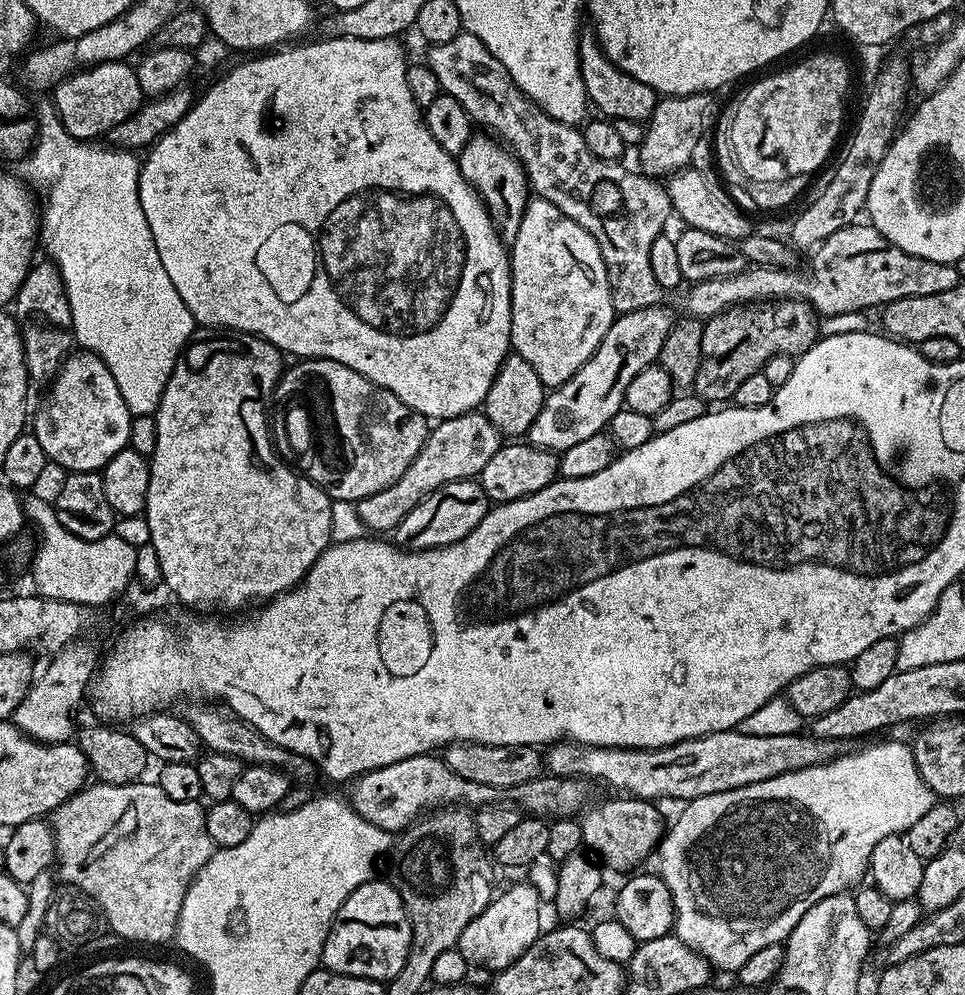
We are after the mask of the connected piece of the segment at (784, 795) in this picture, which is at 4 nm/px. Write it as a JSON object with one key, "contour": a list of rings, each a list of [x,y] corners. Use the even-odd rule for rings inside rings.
{"contour":[[[884,740],[881,744],[868,744],[857,752],[847,752],[823,763],[810,765],[808,768],[778,774],[778,778],[766,778],[766,782],[754,782],[750,786],[694,798],[681,807],[684,809],[673,824],[671,821],[670,827],[658,845],[658,857],[660,856],[658,874],[666,882],[670,898],[674,902],[676,911],[674,934],[679,940],[686,942],[686,946],[705,956],[713,969],[720,971],[721,968],[724,972],[735,973],[742,966],[742,962],[747,962],[758,950],[787,941],[794,926],[800,921],[802,914],[810,910],[810,906],[822,902],[822,898],[830,898],[839,892],[848,892],[863,881],[860,880],[863,876],[865,879],[872,862],[874,846],[878,846],[882,838],[907,833],[908,828],[914,826],[914,822],[918,822],[918,818],[922,818],[922,814],[926,814],[926,810],[930,810],[932,805],[937,803],[938,798],[930,790],[930,786],[922,782],[922,774],[918,774],[914,754],[907,743],[904,745],[900,740]]]}

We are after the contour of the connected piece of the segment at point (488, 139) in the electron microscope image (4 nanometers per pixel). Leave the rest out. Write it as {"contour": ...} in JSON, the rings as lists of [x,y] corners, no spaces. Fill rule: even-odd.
{"contour":[[[473,134],[470,142],[458,154],[462,178],[480,195],[500,239],[511,242],[518,234],[522,214],[530,199],[528,175],[520,160],[495,135]]]}

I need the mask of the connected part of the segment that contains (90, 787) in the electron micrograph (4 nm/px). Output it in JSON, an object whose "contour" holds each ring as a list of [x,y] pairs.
{"contour":[[[92,782],[81,788],[80,791],[75,792],[69,800],[58,805],[56,811],[51,813],[50,816],[52,832],[56,836],[54,868],[58,873],[59,879],[65,885],[82,890],[86,894],[90,894],[90,898],[94,898],[94,902],[99,906],[107,927],[109,924],[122,939],[137,940],[140,944],[164,944],[167,940],[169,943],[175,937],[176,923],[180,917],[182,902],[186,898],[192,881],[195,880],[197,874],[202,870],[202,866],[206,866],[206,862],[212,857],[214,845],[210,838],[210,830],[206,830],[206,808],[200,800],[195,800],[194,802],[174,802],[174,798],[168,797],[161,790],[159,783],[144,783],[101,784],[99,782]]]}

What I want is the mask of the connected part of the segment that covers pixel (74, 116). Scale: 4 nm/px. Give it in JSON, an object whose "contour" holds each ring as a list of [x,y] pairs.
{"contour":[[[122,60],[104,61],[71,72],[55,85],[55,92],[54,111],[62,126],[76,140],[95,141],[103,137],[114,126],[126,122],[126,118],[130,118],[146,99],[142,86],[138,86],[135,67]]]}

